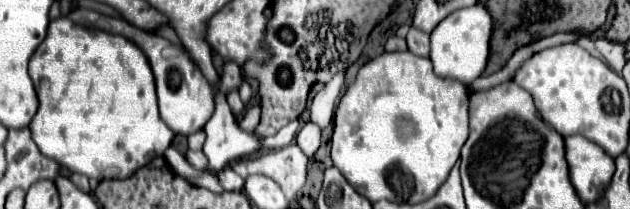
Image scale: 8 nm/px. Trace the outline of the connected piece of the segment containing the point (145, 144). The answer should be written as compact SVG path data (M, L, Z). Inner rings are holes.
M69 17L49 23L45 41L37 47L29 61L29 77L33 79L39 109L31 121L31 137L45 157L55 159L69 173L83 173L95 179L127 179L137 167L147 163L151 155L163 155L173 141L173 131L161 121L157 111L155 81L143 51L123 39L101 29L75 25Z

